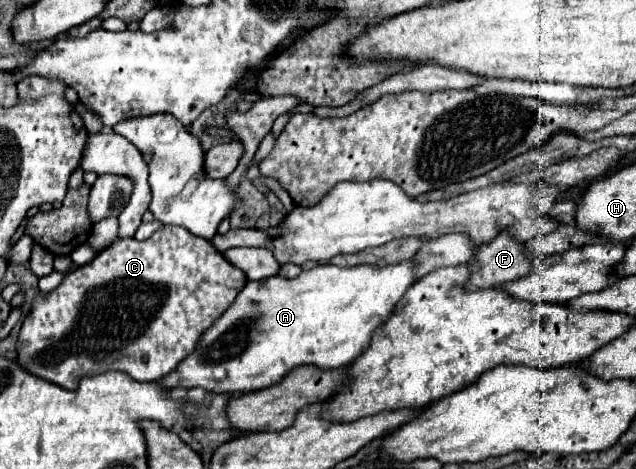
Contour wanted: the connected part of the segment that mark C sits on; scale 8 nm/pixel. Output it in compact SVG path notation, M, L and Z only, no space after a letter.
M164 226L160 228L152 238L148 240L134 240L134 238L122 238L122 240L114 240L110 246L106 246L102 252L98 252L94 256L92 262L80 266L76 272L68 274L62 284L52 290L50 294L38 294L34 304L32 304L32 312L26 316L20 336L18 336L18 362L20 366L24 366L28 372L32 372L34 376L40 376L48 382L54 382L62 388L74 390L78 386L78 380L84 376L92 376L92 374L102 374L108 370L122 370L128 372L134 380L138 382L152 382L152 380L160 380L166 374L170 374L172 370L176 370L176 366L190 354L194 352L196 344L200 342L202 334L216 322L216 318L220 314L224 314L228 310L228 306L234 302L236 294L246 286L246 276L240 268L236 268L234 264L230 264L228 260L224 260L224 256L212 246L210 240L198 238L192 232L180 228L180 226Z

